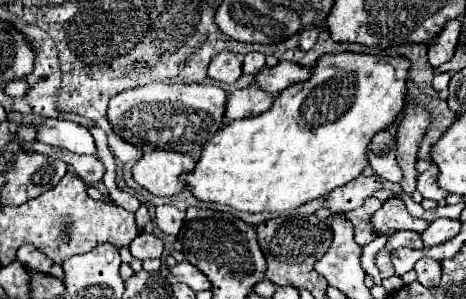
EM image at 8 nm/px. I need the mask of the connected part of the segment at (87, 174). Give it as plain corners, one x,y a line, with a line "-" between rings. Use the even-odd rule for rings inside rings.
42,142
24,144
24,148
32,148
32,150
38,150
42,154
48,154
52,158
66,162
86,184
98,184
104,176
104,164
96,156
78,156
78,154
72,154
70,150
60,150

